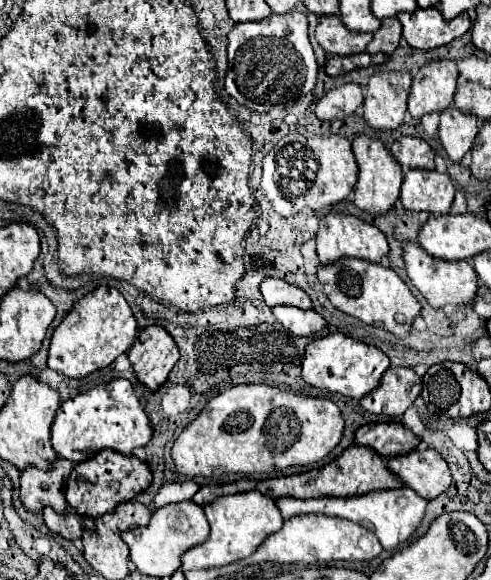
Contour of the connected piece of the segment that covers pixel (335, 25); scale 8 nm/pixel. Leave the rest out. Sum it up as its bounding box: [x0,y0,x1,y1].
[315,16,373,56]

